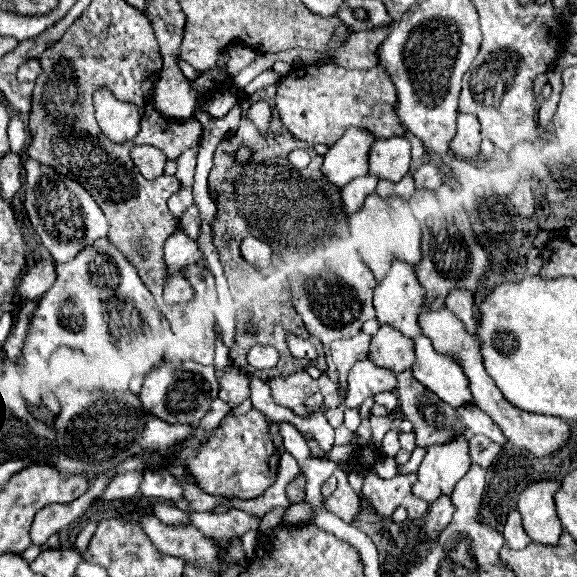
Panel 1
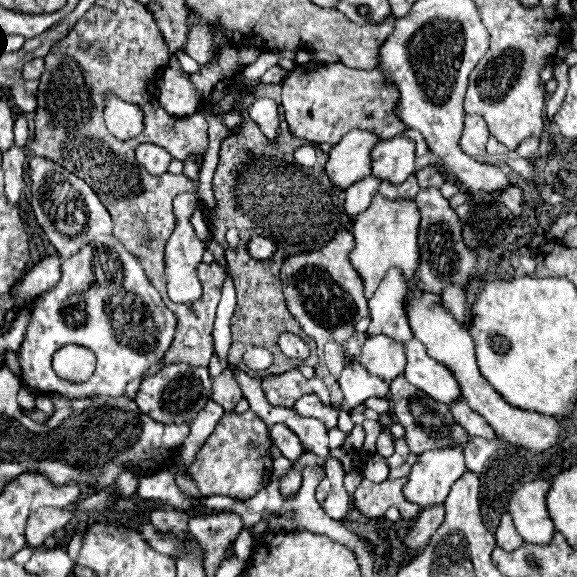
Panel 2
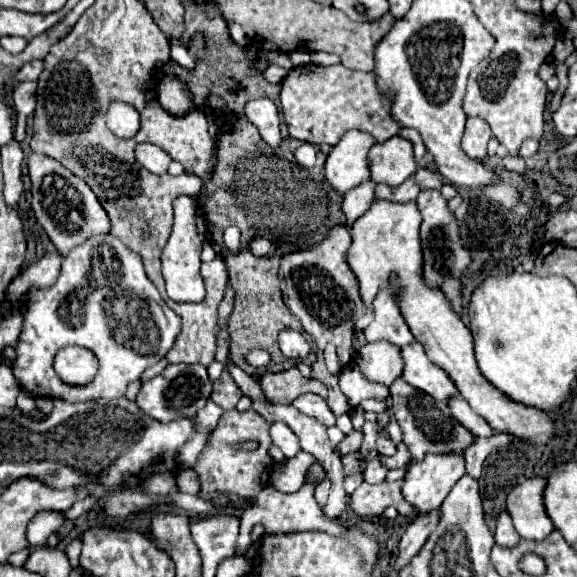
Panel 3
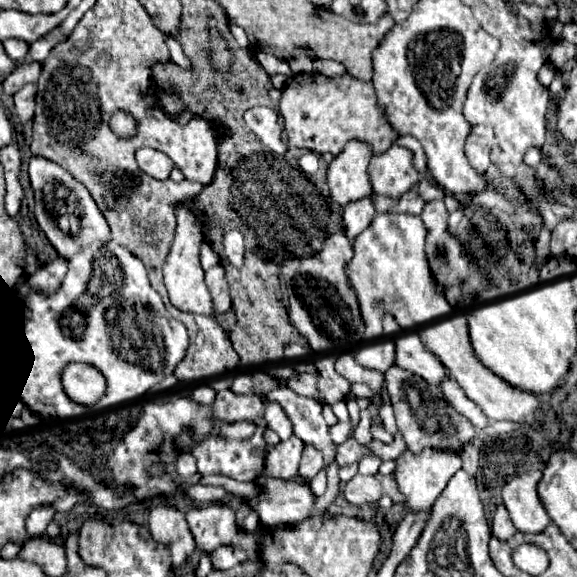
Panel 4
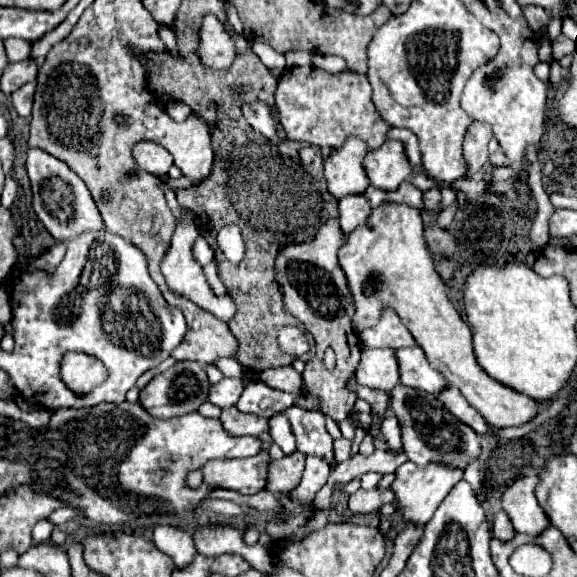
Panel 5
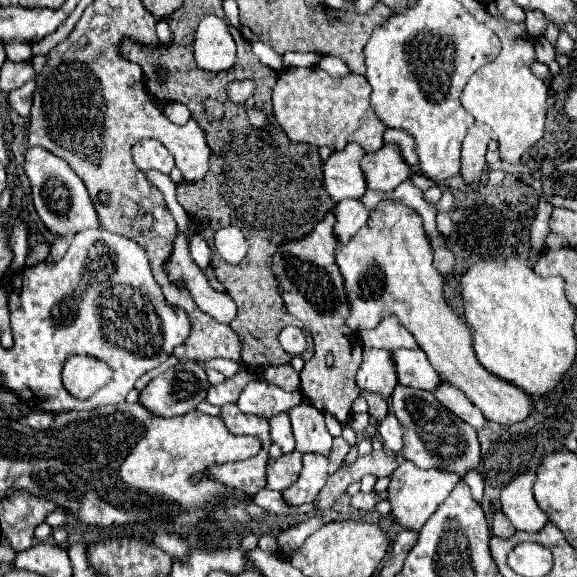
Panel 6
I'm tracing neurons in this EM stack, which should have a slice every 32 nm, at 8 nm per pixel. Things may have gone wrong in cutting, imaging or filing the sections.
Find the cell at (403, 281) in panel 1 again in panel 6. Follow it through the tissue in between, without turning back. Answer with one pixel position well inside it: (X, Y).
(389, 335)

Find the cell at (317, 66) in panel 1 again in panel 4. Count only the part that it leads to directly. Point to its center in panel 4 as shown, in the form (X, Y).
(320, 115)

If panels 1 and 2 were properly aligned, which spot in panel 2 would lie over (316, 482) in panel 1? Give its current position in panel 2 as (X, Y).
(310, 484)

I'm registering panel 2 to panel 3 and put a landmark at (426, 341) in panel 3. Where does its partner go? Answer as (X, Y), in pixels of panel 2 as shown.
(426, 341)

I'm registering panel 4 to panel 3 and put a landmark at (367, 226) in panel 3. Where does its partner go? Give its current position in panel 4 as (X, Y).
(371, 237)

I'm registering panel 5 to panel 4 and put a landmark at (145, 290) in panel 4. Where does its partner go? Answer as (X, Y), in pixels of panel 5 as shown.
(142, 280)

